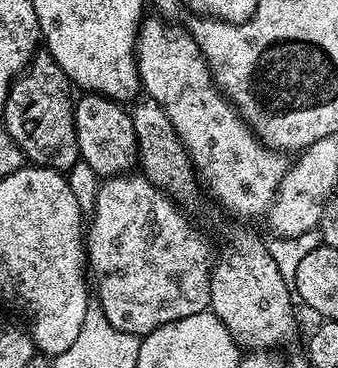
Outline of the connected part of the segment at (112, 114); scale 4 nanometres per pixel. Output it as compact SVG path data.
M86 93L74 103L73 121L80 159L87 162L97 176L108 178L128 173L138 163L137 139L132 115L118 101Z

